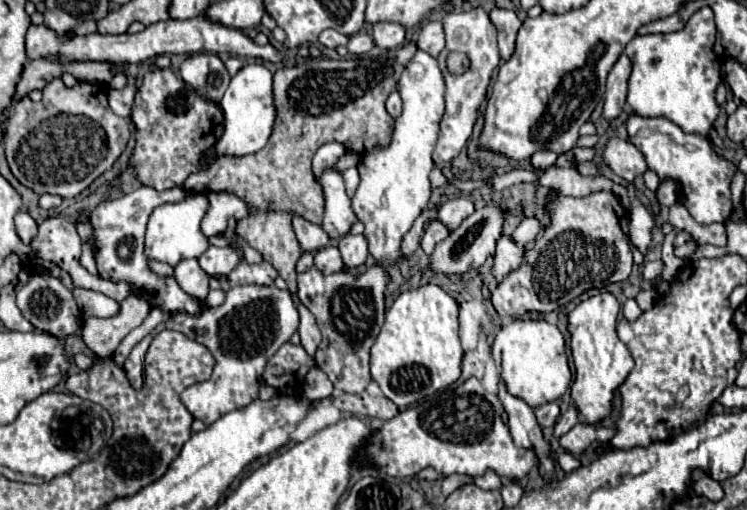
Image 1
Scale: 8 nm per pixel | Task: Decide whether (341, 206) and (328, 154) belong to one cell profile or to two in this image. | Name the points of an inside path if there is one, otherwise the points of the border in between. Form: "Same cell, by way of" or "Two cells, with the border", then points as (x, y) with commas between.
Two cells, with the border (319, 180), (326, 170), (337, 164), (337, 161), (346, 151)

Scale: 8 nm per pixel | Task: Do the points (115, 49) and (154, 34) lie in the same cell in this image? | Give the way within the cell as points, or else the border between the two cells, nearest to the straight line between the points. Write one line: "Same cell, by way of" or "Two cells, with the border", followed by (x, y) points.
Same cell, by way of (134, 42)

